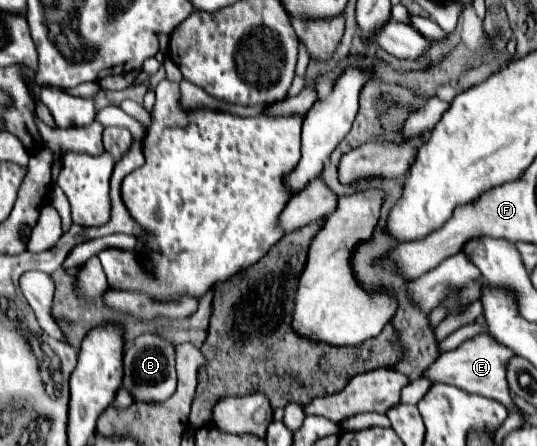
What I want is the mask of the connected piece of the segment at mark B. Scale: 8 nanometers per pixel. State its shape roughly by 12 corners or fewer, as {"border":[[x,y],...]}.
{"border":[[141,335],[123,355],[123,387],[139,403],[175,393],[175,347]]}

